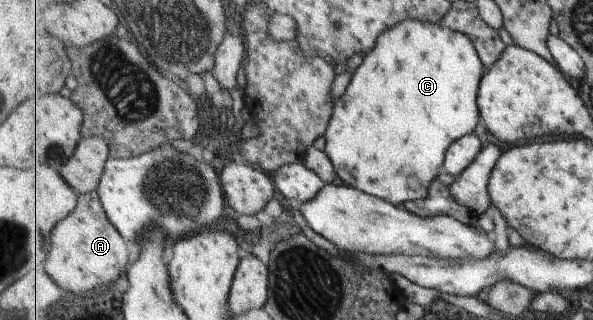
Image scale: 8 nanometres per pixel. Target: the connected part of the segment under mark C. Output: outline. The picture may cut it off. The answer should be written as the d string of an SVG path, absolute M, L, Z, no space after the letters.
M419 20L404 21L397 27L389 30L388 33L385 33L380 38L375 48L365 54L363 62L354 72L347 91L334 102L334 112L324 138L326 140L325 152L329 156L338 177L345 184L357 186L359 190L365 190L369 194L385 198L385 200L389 200L389 202L393 202L395 205L404 205L408 201L428 199L432 183L437 178L437 175L443 171L448 149L457 140L470 135L479 126L479 122L481 122L477 98L480 94L480 85L484 74L484 64L481 63L479 51L476 50L476 42L468 38L468 35L440 26L439 23Z

